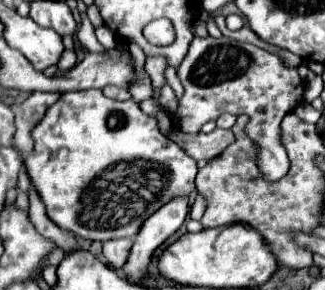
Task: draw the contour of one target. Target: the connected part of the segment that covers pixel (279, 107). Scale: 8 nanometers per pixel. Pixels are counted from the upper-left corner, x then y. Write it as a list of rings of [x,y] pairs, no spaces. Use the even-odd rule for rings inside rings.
[[[194,38],[186,58],[182,60],[182,64],[178,66],[178,78],[184,86],[184,96],[182,96],[182,104],[178,106],[178,116],[180,116],[180,130],[184,134],[200,134],[200,128],[210,122],[210,120],[218,120],[224,112],[240,116],[246,114],[250,116],[250,122],[246,126],[248,136],[262,148],[258,154],[258,166],[264,174],[264,178],[268,180],[278,180],[280,176],[286,174],[288,170],[288,158],[286,158],[286,150],[282,150],[280,144],[280,122],[282,118],[292,112],[300,102],[302,102],[302,94],[304,94],[304,82],[298,74],[296,68],[286,66],[282,62],[282,58],[278,58],[276,54],[270,54],[254,44],[244,44],[238,40],[230,40],[230,38]]]

